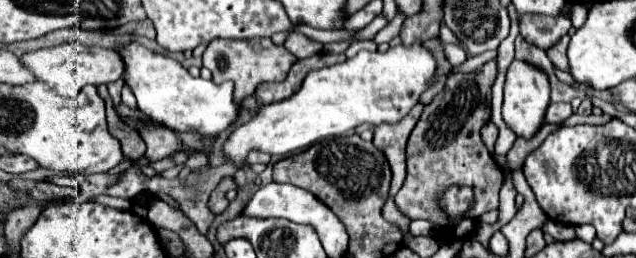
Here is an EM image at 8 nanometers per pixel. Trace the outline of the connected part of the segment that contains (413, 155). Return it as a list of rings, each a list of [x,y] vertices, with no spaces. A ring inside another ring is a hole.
[[[487,61],[475,73],[449,75],[443,93],[435,95],[433,101],[423,107],[421,119],[411,131],[407,143],[407,177],[403,187],[395,195],[395,205],[405,217],[429,219],[435,225],[447,227],[451,219],[441,211],[439,201],[451,185],[465,185],[473,189],[475,201],[467,215],[475,219],[499,207],[503,169],[495,163],[479,135],[481,127],[491,117],[491,87],[497,73],[497,61]]]

